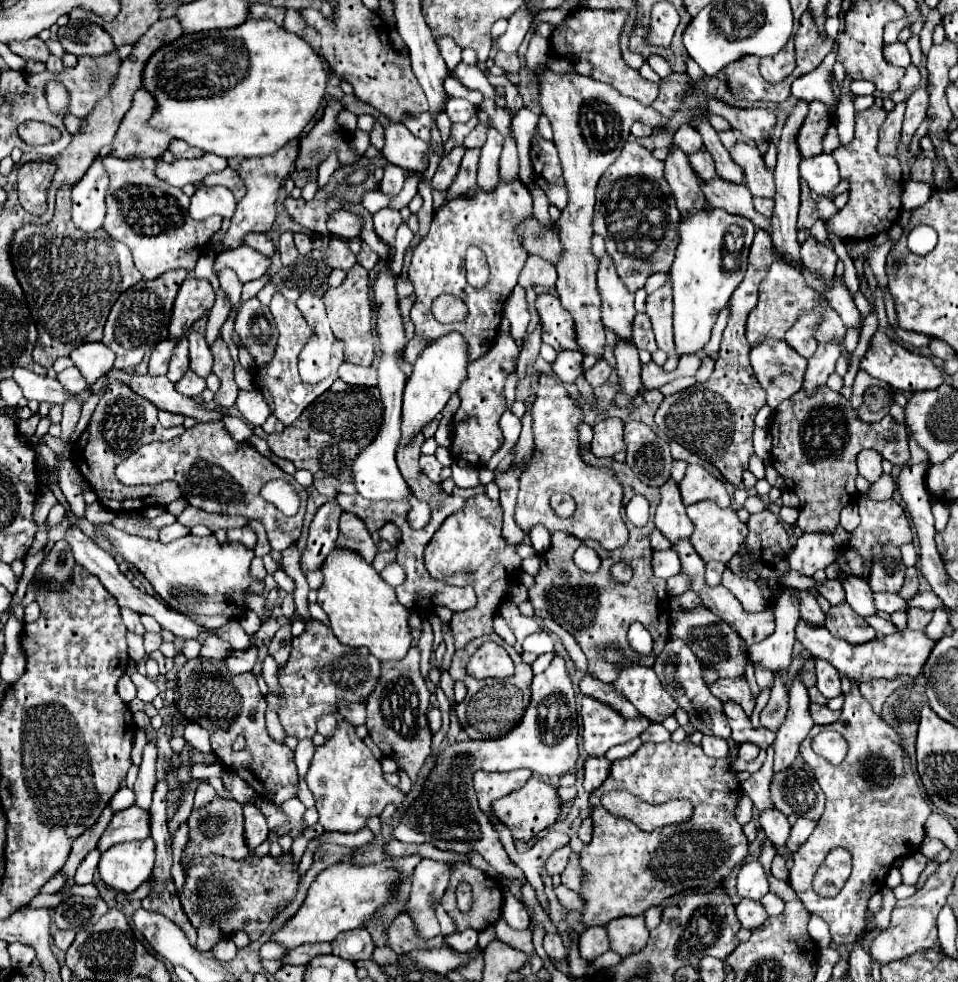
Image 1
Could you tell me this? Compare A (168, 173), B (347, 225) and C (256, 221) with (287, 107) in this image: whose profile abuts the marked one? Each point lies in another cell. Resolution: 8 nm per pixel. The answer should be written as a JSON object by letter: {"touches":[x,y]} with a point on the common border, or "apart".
{"A":{"touches":[217,154]},"B":"apart","C":{"touches":[265,154]}}

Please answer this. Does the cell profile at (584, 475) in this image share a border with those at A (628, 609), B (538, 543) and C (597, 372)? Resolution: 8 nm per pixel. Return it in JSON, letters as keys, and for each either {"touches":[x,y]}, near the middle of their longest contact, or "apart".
{"A":{"touches":[608,468]},"B":{"touches":[540,524]},"C":"apart"}

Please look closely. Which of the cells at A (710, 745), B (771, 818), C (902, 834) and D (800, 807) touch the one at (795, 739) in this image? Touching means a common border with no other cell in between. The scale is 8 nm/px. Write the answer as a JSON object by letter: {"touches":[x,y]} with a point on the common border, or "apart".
{"A":"apart","B":"apart","C":{"touches":[804,739]},"D":{"touches":[782,770]}}

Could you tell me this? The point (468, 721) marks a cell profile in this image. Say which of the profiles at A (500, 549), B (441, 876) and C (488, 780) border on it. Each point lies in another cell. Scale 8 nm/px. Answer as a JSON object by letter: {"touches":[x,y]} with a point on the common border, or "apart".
{"A":{"touches":[464,645]},"B":"apart","C":"apart"}

